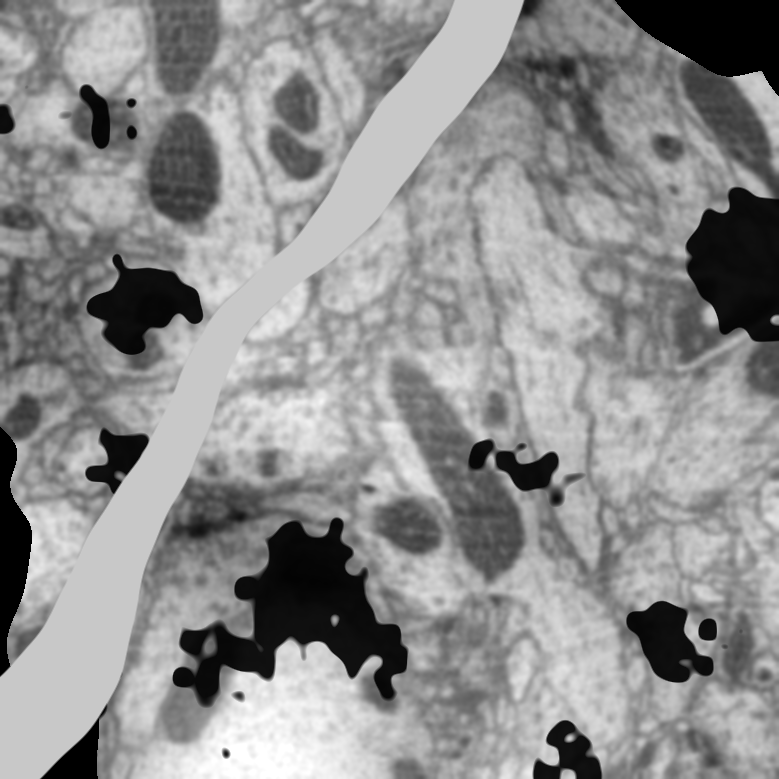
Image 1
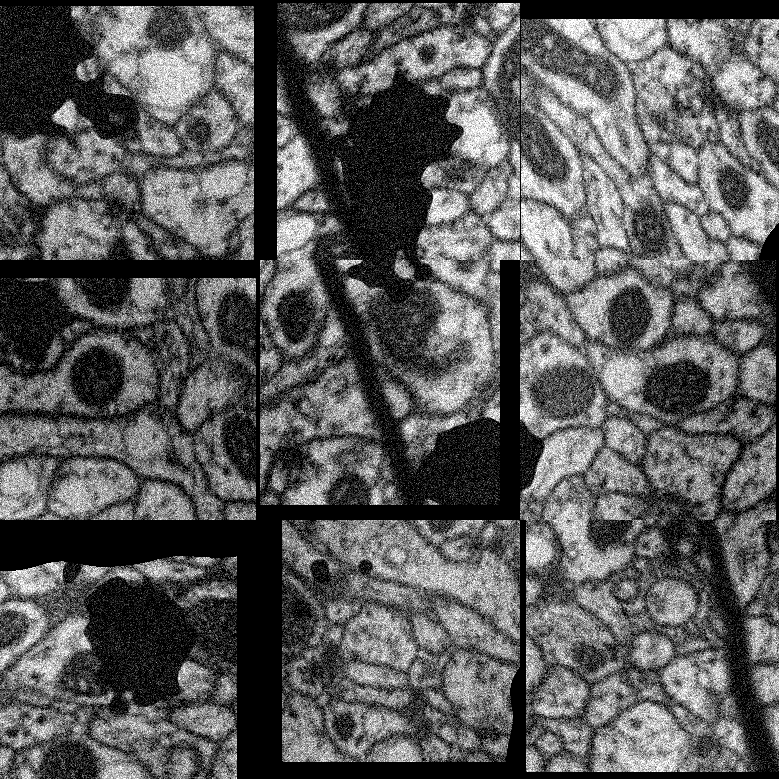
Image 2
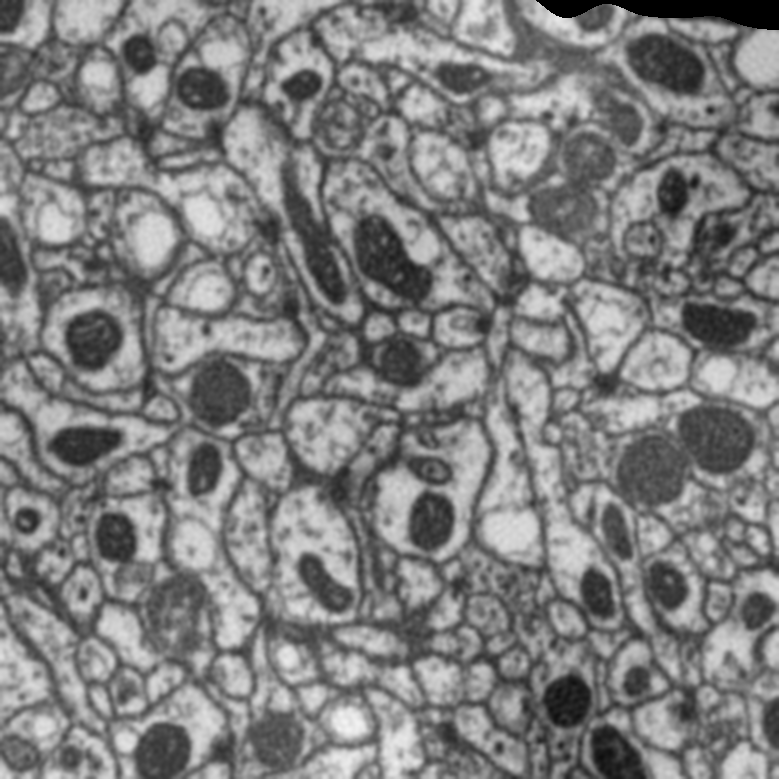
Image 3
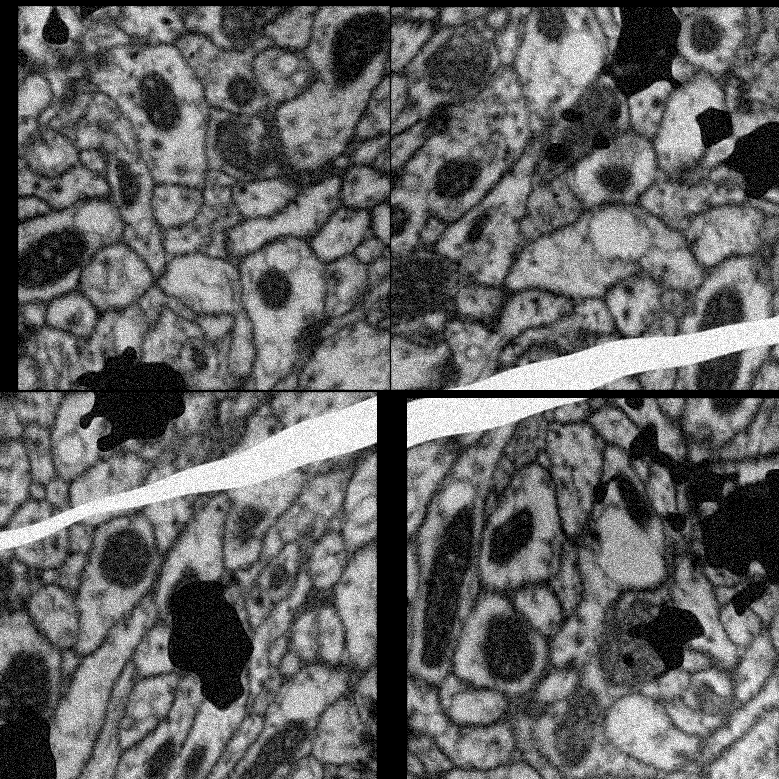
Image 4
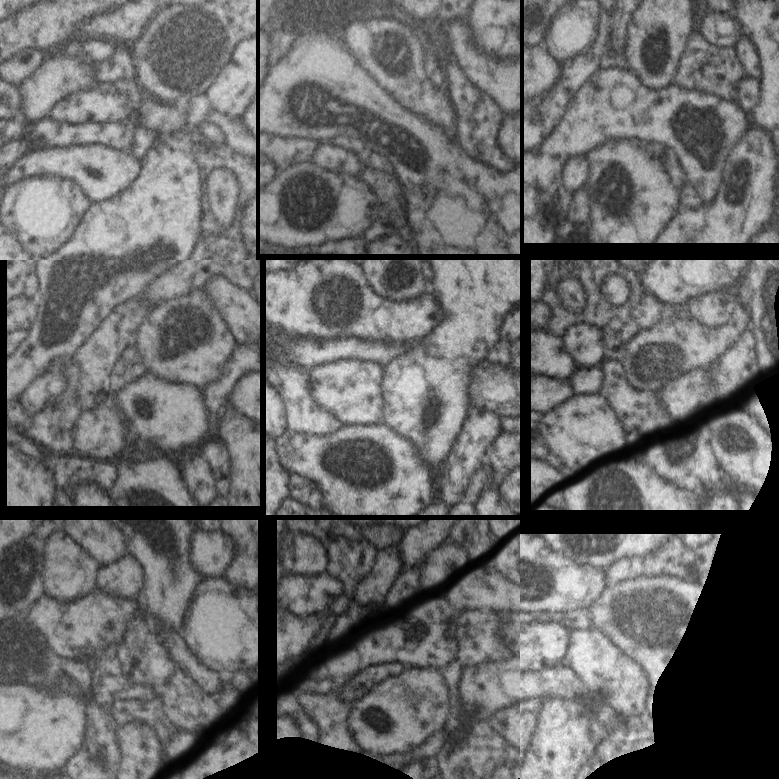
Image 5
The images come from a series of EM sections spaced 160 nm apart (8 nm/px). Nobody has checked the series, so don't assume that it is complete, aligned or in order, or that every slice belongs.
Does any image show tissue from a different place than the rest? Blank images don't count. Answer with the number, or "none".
1

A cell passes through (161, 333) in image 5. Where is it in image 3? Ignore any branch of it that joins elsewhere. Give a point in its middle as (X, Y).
(610, 519)

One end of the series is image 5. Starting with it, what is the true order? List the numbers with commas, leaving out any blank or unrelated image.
5, 2, 3, 4

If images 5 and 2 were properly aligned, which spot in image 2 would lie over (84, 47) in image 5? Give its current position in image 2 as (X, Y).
(373, 612)

